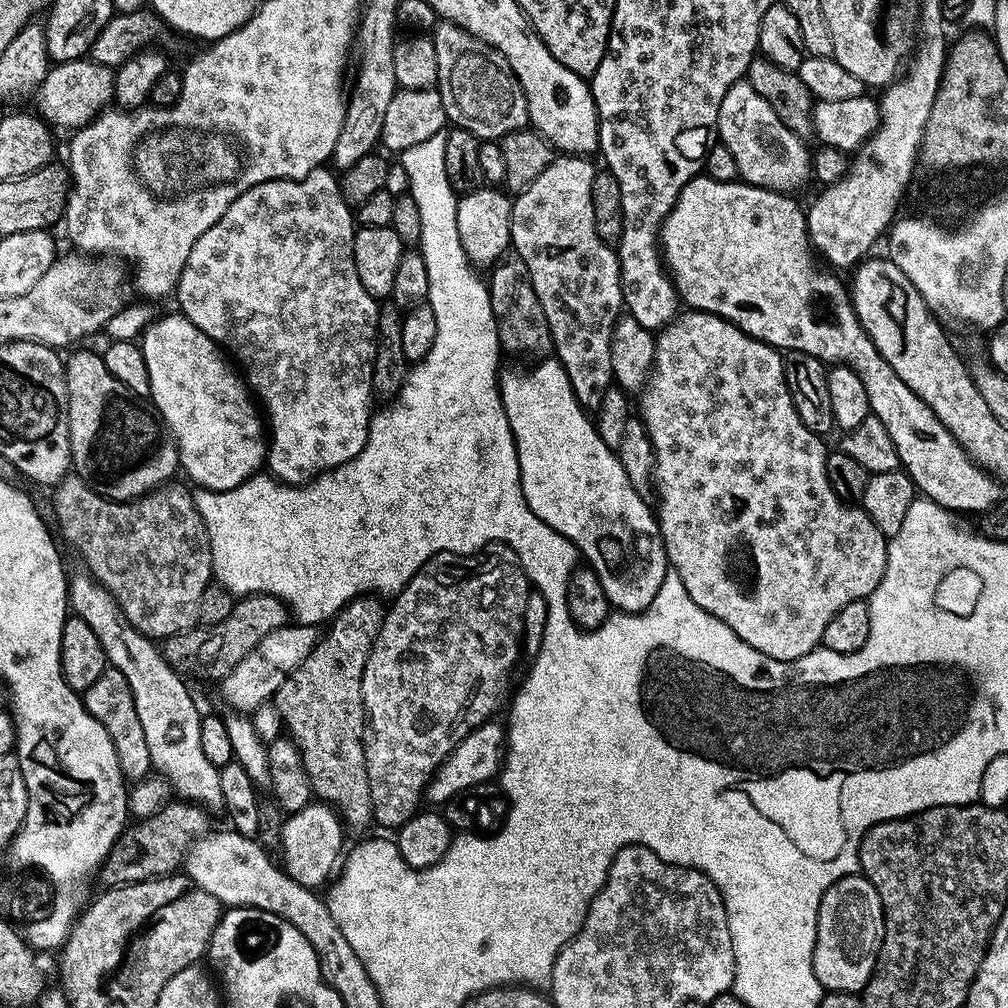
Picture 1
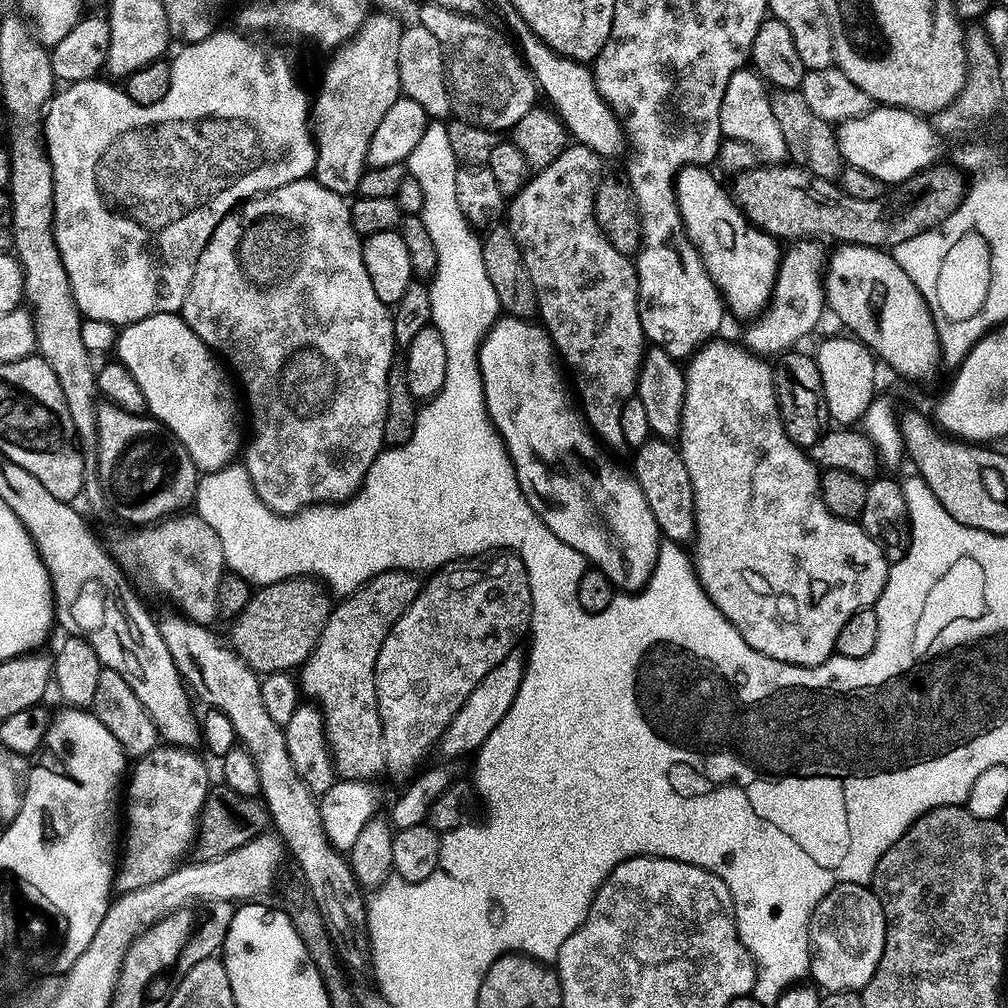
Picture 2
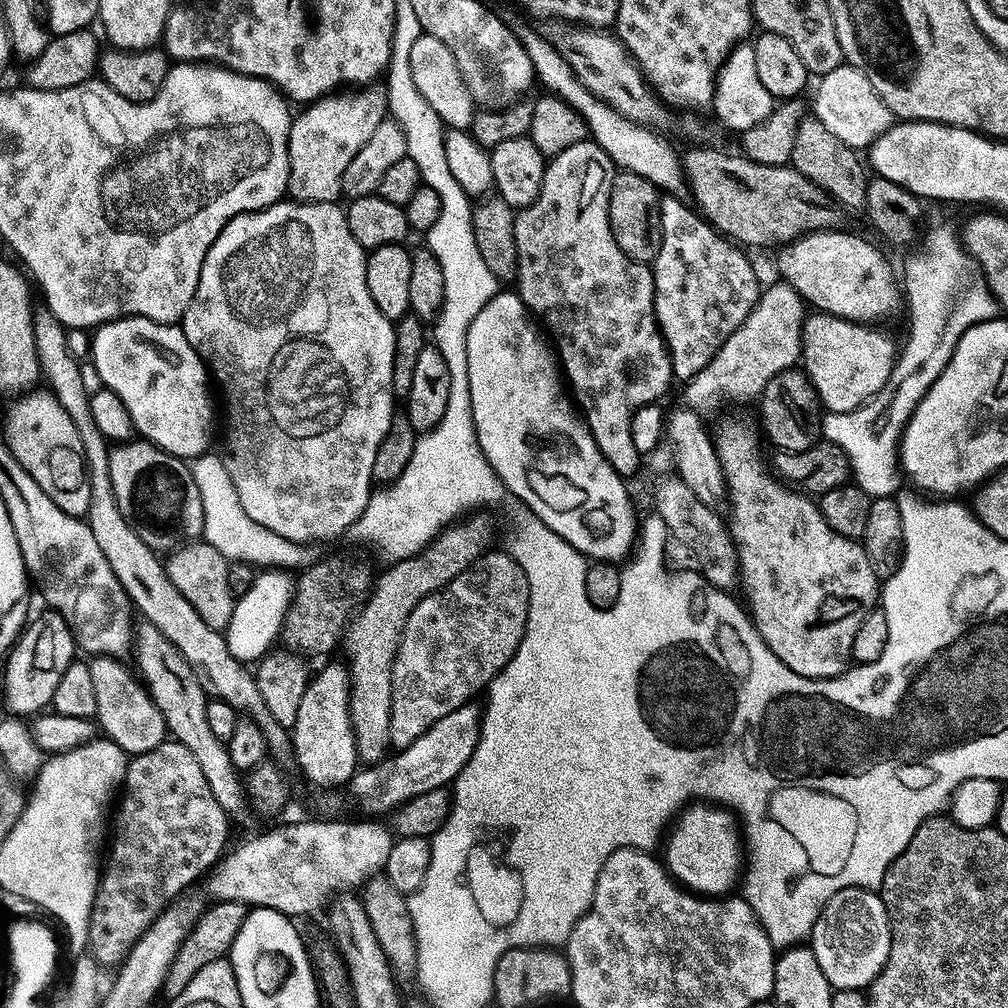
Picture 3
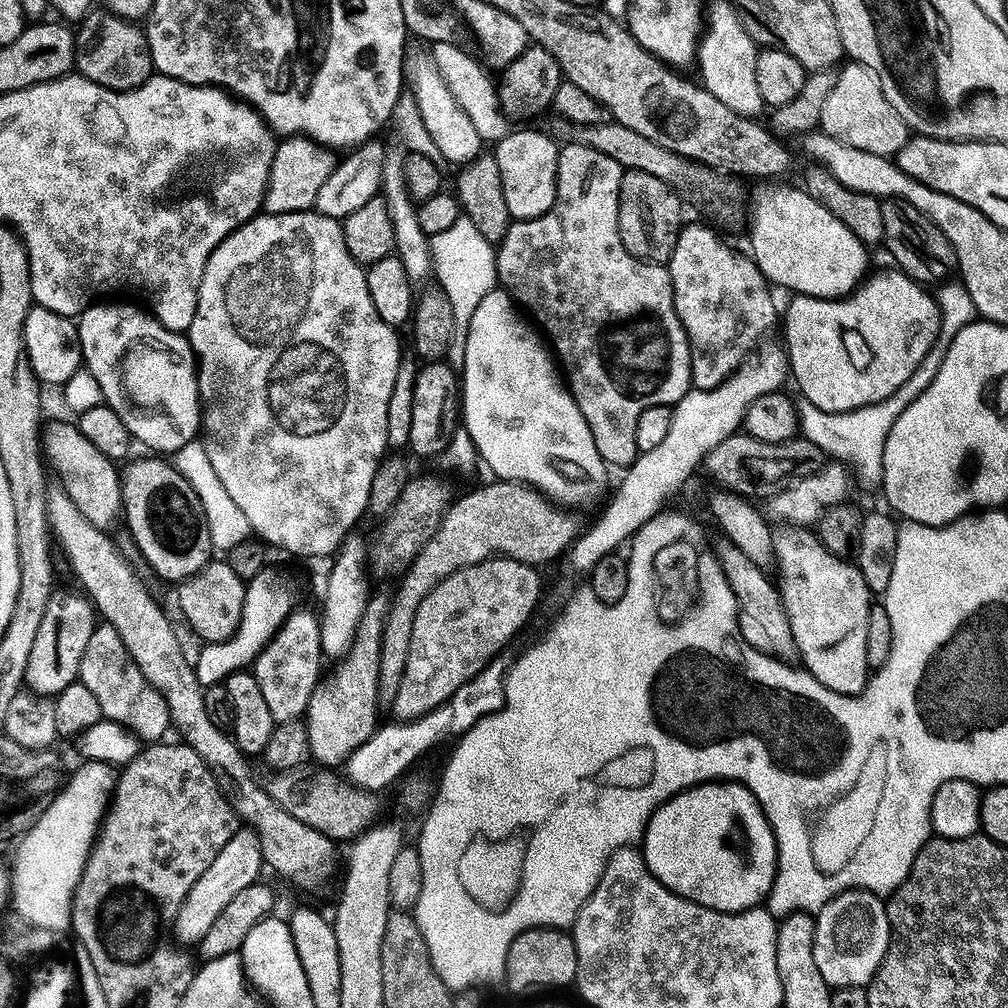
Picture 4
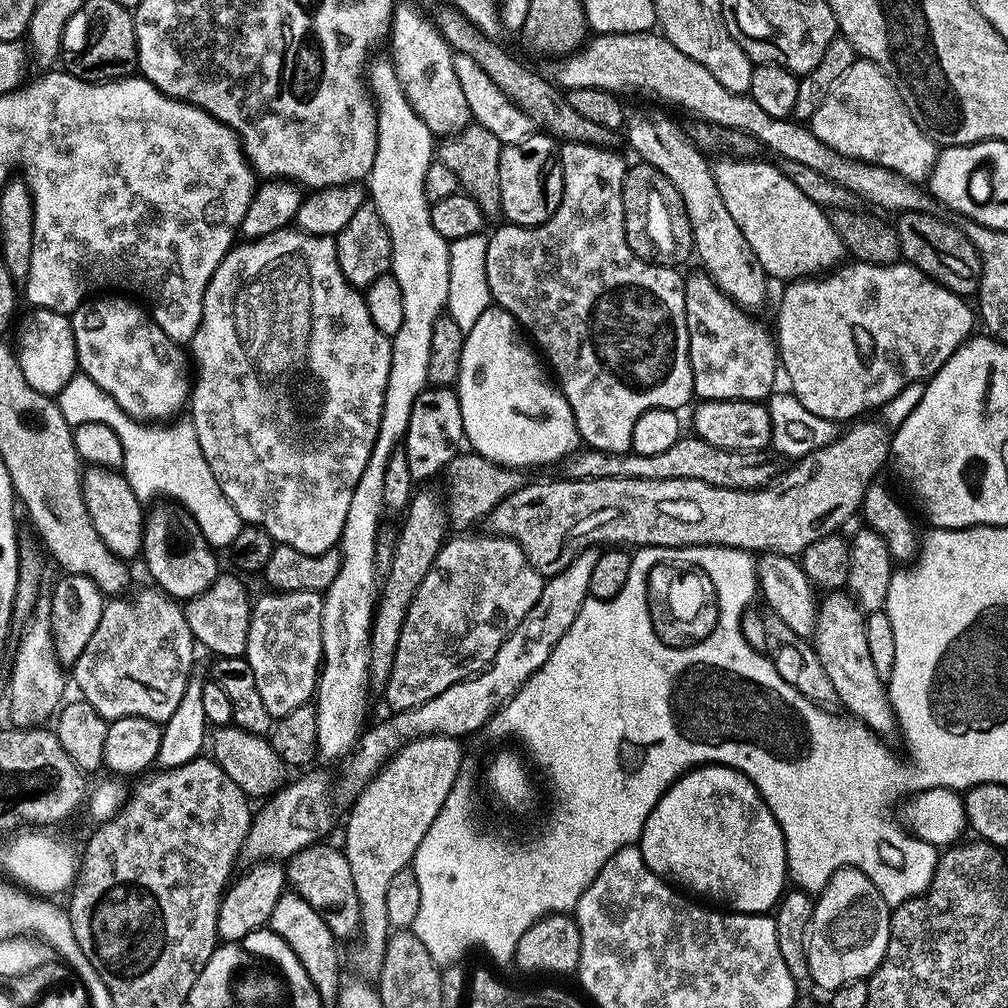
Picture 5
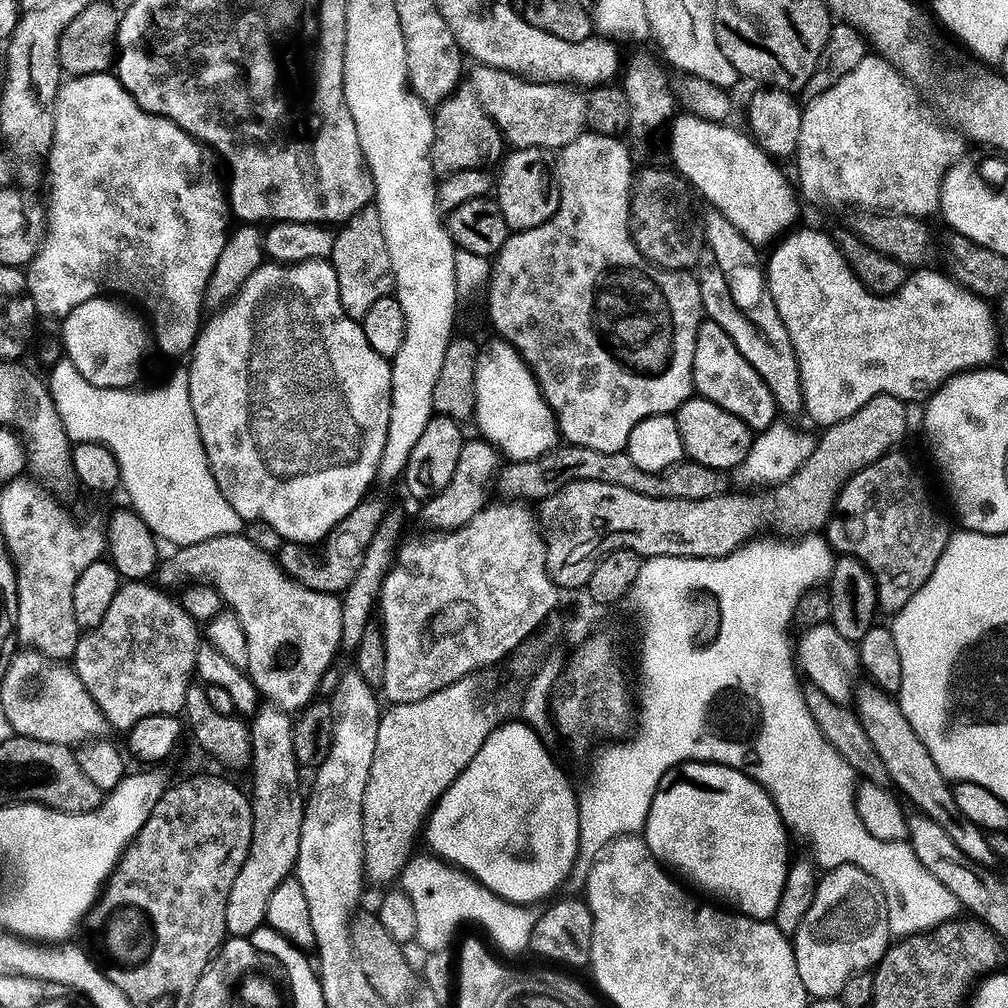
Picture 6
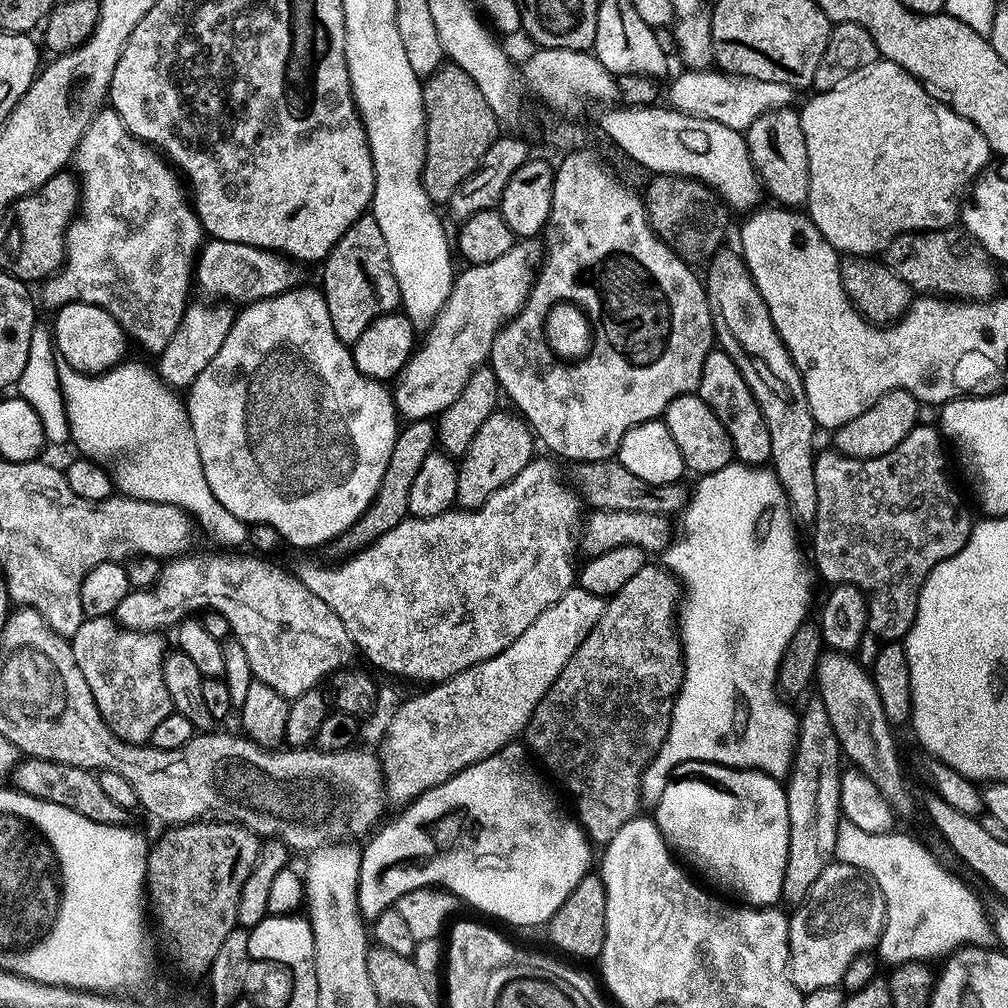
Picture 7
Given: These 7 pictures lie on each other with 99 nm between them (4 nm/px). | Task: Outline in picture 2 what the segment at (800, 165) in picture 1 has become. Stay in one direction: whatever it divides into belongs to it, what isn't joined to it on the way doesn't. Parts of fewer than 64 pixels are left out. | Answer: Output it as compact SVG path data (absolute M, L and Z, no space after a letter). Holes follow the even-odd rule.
M743 68L731 76L722 98L722 106L719 107L719 124L721 133L727 139L751 145L753 151L758 156L760 154L763 163L774 165L787 159L788 147L778 120L774 117L767 85L753 69Z

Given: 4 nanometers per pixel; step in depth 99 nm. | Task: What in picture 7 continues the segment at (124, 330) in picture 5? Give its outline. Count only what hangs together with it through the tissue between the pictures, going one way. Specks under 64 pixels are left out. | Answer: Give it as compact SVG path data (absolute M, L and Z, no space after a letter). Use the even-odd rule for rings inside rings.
M68 304L55 313L54 345L59 359L66 361L74 370L89 374L107 372L125 359L124 327L106 310L93 304Z

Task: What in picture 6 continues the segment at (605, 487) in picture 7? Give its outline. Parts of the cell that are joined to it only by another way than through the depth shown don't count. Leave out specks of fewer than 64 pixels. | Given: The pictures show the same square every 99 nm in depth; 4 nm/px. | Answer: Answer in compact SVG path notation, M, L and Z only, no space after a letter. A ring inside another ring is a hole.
M565 443L533 460L513 460L507 466L501 467L498 473L498 484L500 480L500 492L504 495L501 497L512 502L545 500L550 494L554 494L559 488L564 488L575 480L610 482L610 486L626 486L626 490L634 490L634 494L646 494L646 498L701 500L719 496L725 491L724 476L725 473L721 469L707 468L687 458L661 472L641 470L640 467L634 466L627 451L603 452L590 450L586 446Z

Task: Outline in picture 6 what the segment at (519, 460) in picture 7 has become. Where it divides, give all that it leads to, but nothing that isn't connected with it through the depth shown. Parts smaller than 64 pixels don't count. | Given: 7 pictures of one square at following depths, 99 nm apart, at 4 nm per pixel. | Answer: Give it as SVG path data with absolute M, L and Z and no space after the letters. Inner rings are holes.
M483 438L465 439L462 446L462 454L458 454L458 462L454 466L454 474L450 482L446 482L446 488L429 500L423 501L420 512L420 520L426 527L432 528L437 533L453 532L455 528L462 527L474 514L478 514L486 507L488 496L488 483L493 483L494 477L502 467L502 456Z

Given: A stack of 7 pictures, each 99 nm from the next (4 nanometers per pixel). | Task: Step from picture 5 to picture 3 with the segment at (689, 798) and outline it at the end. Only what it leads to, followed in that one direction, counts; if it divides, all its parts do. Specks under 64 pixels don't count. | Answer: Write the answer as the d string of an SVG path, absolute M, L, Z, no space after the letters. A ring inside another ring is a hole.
M696 802L685 807L673 823L670 836L665 837L664 856L662 862L669 875L685 889L703 896L724 896L736 882L739 881L744 864L744 844L742 832L737 817L723 807Z

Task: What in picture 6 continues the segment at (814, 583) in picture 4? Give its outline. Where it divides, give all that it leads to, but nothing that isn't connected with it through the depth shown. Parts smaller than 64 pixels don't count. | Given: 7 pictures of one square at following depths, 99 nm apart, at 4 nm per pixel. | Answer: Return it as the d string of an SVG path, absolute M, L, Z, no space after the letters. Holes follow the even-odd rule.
M864 682L861 688L859 685L855 689L854 711L862 727L865 728L866 737L870 738L870 742L882 758L893 785L897 789L900 787L899 795L905 801L910 800L918 807L915 809L933 819L938 826L942 826L956 846L972 861L985 868L993 867L992 864L996 864L998 859L989 845L984 829L970 822L970 818L966 818L966 814L958 810L958 802L954 802L952 793L953 785L948 777L942 774L942 770L934 766L934 758L930 758L930 750L926 750L922 738L914 734L914 726L910 726L906 714L902 714L899 703L889 693L883 692L871 683Z

